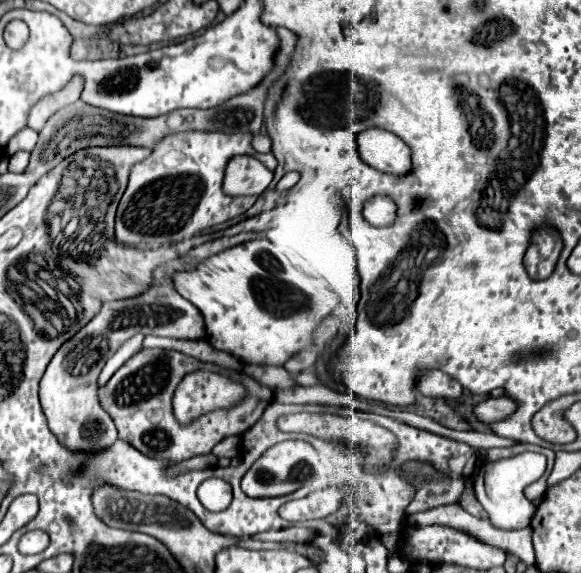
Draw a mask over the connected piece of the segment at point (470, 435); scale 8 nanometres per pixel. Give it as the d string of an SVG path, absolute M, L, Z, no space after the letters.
M442 431L442 435L452 437L452 439L460 439L468 445L472 445L474 449L492 449L492 447L508 447L514 445L516 441L512 439L504 439L498 437L496 433L478 433L478 431Z

